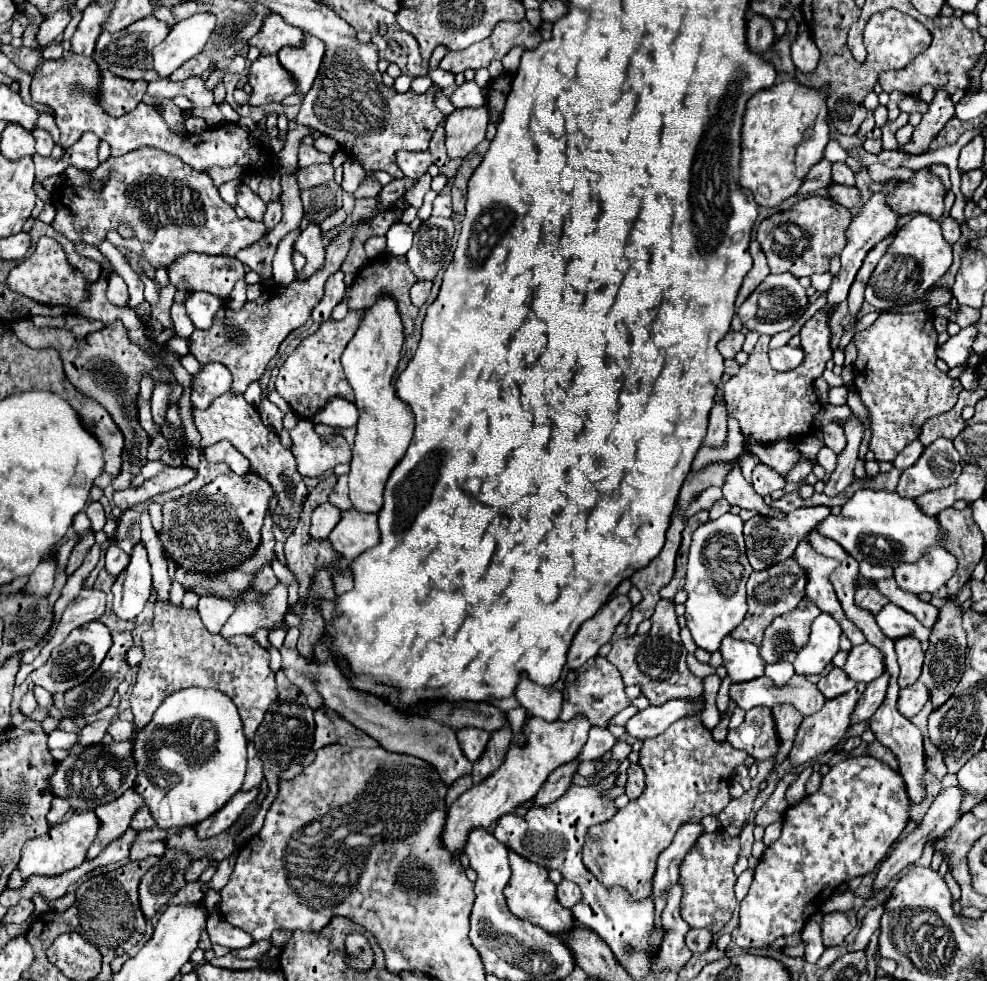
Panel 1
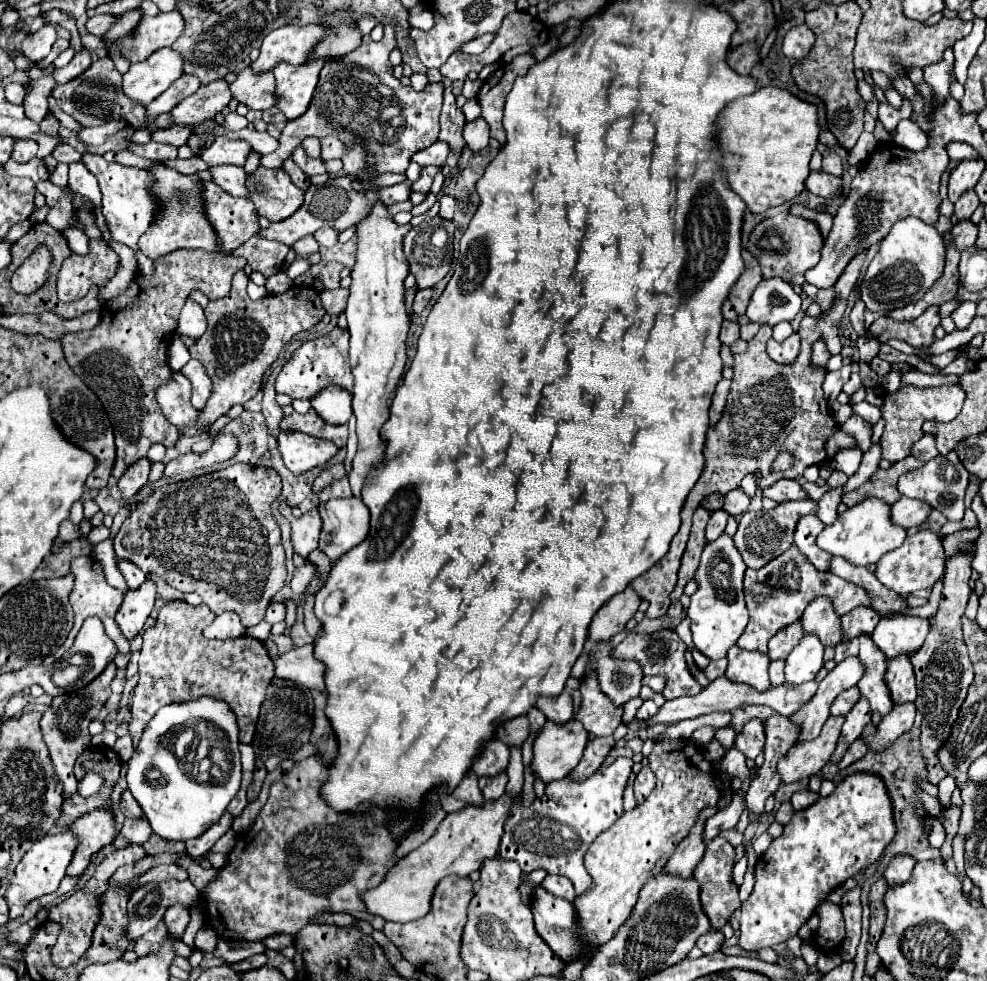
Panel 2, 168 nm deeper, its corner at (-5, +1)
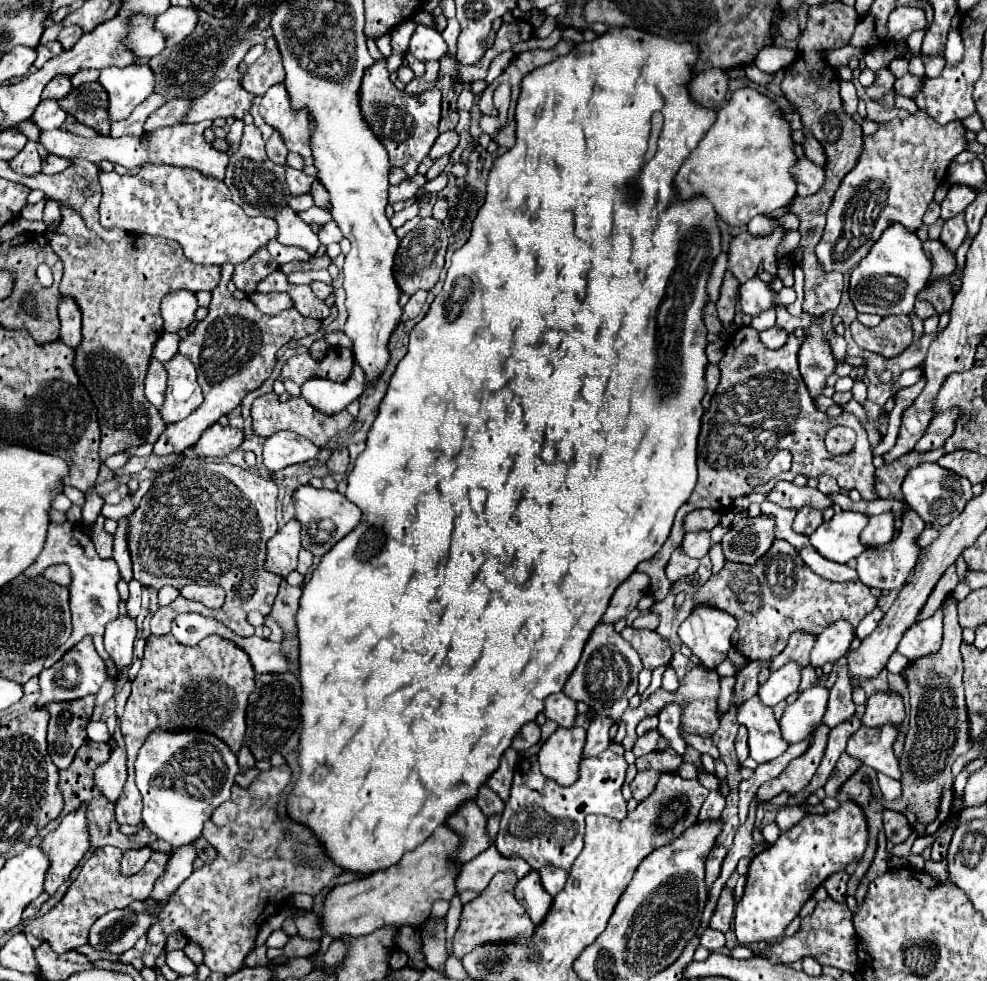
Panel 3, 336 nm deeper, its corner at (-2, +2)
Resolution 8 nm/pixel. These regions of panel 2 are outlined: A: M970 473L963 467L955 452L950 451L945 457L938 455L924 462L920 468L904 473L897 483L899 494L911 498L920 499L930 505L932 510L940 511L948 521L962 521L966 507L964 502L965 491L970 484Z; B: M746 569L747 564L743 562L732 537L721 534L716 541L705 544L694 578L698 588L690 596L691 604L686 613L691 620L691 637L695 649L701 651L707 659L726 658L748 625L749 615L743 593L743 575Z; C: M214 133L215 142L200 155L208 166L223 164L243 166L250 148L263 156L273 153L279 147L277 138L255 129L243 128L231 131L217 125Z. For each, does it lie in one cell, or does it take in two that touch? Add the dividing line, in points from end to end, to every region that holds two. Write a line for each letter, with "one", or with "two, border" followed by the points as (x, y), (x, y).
A: one
B: one
C: two, border (216, 137), (222, 135), (229, 139), (242, 139), (250, 147)

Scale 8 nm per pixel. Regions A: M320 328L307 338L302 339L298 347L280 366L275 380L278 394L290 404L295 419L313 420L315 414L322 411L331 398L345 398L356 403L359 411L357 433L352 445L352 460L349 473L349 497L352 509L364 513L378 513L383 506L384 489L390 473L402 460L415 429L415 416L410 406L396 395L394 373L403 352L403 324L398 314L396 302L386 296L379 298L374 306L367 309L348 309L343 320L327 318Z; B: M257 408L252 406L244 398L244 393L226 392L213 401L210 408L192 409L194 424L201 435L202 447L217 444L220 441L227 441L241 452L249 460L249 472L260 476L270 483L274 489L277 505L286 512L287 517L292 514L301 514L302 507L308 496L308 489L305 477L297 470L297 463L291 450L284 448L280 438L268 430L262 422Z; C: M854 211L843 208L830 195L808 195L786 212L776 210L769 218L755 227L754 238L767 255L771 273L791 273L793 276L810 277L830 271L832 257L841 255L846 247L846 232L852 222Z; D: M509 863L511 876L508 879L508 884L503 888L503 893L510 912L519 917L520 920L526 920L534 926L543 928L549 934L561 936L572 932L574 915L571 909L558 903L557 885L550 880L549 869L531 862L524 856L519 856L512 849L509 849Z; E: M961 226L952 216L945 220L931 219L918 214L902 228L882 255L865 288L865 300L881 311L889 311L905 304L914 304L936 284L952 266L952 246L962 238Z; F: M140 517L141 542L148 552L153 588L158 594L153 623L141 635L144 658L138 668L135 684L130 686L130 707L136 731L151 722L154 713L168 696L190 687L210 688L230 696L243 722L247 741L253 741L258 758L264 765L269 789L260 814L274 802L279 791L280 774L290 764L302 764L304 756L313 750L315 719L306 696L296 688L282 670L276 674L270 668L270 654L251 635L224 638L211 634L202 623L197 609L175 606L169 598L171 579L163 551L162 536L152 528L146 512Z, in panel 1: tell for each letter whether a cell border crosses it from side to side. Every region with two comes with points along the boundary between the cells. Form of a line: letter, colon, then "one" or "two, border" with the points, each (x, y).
A: two, border (366, 309), (354, 335), (347, 342), (340, 356), (340, 365), (353, 392), (355, 402)
B: one
C: one
D: one
E: two, border (941, 221), (941, 234), (952, 245)
F: two, border (275, 674), (277, 696), (253, 733), (253, 740)

